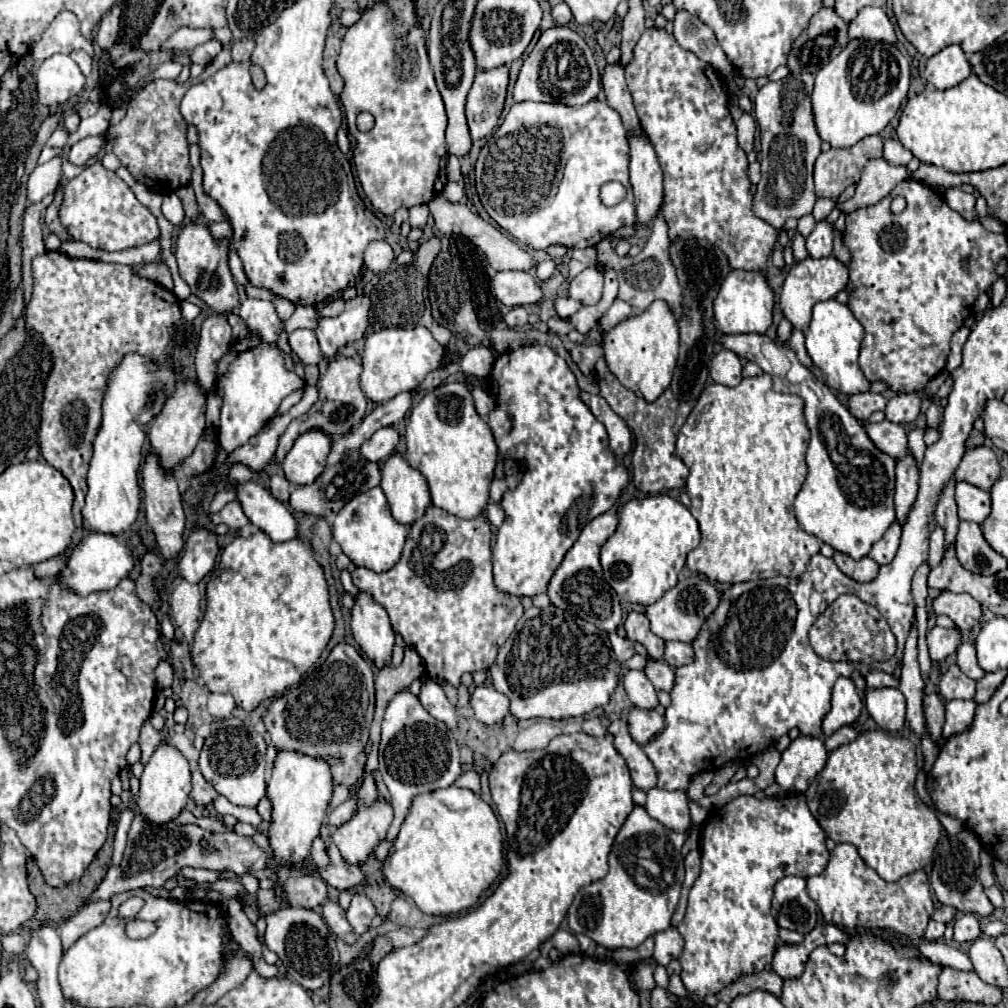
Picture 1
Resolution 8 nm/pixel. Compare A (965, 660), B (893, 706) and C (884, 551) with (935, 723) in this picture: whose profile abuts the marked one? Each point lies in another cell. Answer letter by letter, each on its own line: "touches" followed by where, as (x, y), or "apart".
A: apart
B: apart
C: apart

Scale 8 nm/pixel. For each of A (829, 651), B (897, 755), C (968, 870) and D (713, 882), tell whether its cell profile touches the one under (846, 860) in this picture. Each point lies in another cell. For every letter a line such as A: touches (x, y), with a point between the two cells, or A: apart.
A: apart
B: touches (874, 869)
C: touches (931, 890)
D: touches (824, 868)

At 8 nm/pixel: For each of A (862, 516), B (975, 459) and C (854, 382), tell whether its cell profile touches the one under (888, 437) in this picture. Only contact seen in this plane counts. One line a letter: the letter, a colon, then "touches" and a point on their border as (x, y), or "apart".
A: touches (875, 443)
B: apart
C: apart

